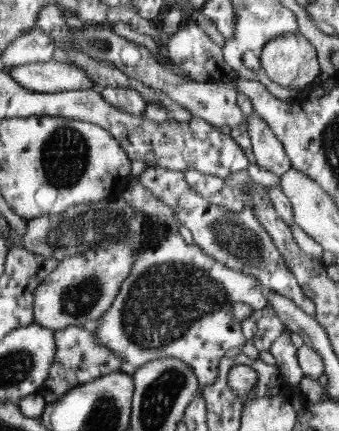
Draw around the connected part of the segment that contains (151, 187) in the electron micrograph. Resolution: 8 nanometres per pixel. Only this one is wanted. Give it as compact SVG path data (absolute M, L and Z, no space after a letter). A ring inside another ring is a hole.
M147 165L146 170L137 179L148 191L152 191L160 201L164 201L174 210L179 223L192 233L194 242L207 254L234 271L255 277L266 289L292 299L297 307L312 316L315 303L312 303L306 291L297 282L293 270L278 251L273 236L262 227L256 212L250 207L246 207L246 211L234 213L227 207L213 204L209 196L204 196L186 183L183 171Z

